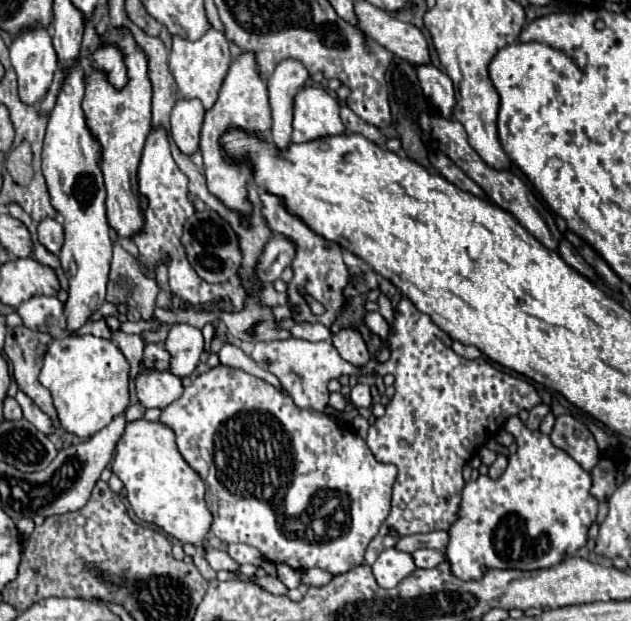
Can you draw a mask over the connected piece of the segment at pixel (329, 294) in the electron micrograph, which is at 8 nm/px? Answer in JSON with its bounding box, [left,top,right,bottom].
[260,190,350,326]

